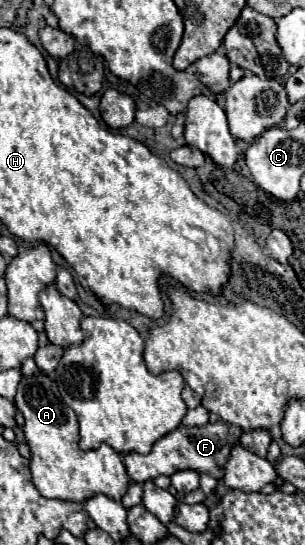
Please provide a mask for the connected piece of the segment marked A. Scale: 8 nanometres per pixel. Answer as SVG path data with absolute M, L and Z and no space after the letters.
M42 371L32 377L22 375L16 397L16 409L24 415L24 437L30 447L32 483L48 499L84 501L96 493L104 493L114 501L126 493L130 479L120 453L102 443L98 449L82 451L78 447L78 419L76 413L62 401L58 385Z

